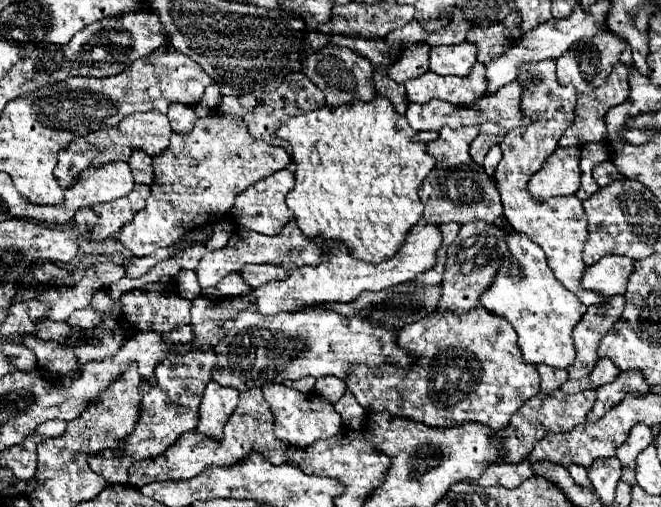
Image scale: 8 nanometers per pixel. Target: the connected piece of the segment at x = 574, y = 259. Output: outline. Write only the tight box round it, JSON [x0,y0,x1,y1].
[494,59,606,305]

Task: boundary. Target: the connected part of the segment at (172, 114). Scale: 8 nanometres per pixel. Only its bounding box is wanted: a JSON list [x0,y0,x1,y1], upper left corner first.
[167,104,198,134]

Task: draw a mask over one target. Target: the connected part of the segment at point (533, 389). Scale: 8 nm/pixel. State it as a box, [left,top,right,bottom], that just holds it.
[346,221,540,429]

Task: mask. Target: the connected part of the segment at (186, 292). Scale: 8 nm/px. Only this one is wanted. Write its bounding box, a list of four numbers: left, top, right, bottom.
[176,269,202,301]

